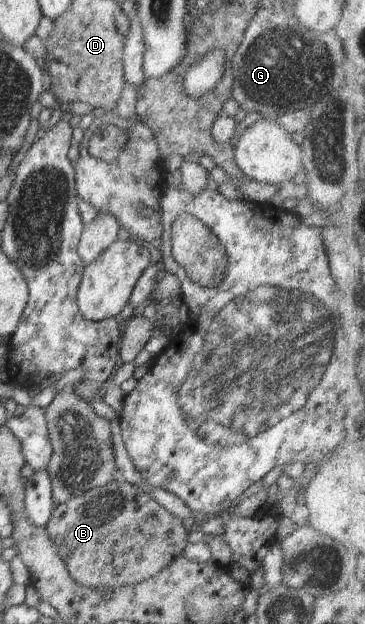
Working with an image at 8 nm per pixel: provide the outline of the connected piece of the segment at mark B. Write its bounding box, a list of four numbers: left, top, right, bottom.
[45,481,189,590]

